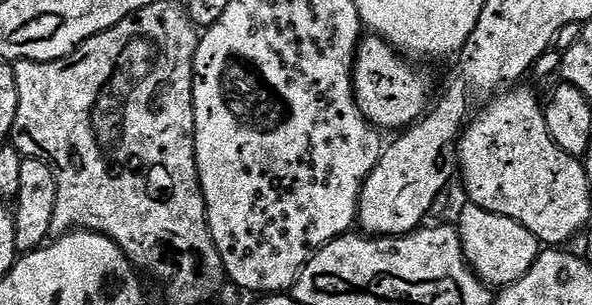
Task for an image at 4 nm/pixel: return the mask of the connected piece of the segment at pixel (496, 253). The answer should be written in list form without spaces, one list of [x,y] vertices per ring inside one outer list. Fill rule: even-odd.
[[[470,202],[464,206],[455,227],[459,233],[463,255],[471,269],[489,288],[502,288],[515,283],[539,258],[539,239],[504,214],[491,213]]]

